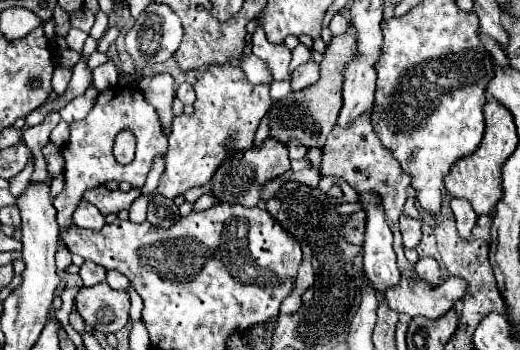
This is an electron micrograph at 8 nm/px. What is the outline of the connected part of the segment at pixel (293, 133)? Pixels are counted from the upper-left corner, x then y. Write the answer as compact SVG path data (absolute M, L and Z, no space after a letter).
M349 22L349 28L343 36L335 36L323 56L321 62L321 78L299 90L299 92L291 92L287 94L283 100L275 102L269 116L271 116L271 132L269 136L279 138L279 142L287 144L291 138L297 138L303 146L307 148L323 148L325 140L329 136L329 132L333 130L333 126L337 124L337 116L343 104L341 98L341 88L343 88L343 70L345 66L357 56L357 42L355 42L355 28Z

